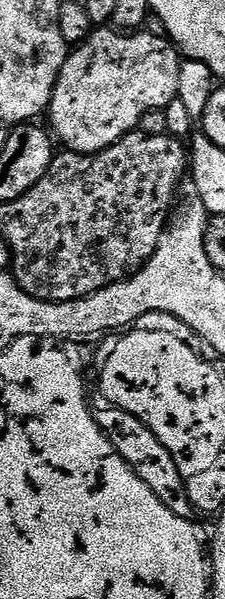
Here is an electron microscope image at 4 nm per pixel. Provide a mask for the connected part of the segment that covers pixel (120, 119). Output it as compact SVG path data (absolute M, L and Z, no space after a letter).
M97 28L66 58L59 80L49 101L47 118L53 121L51 130L66 151L75 154L98 154L123 136L134 133L152 110L174 105L178 101L179 72L183 58L168 37L160 38L146 32L114 32Z

